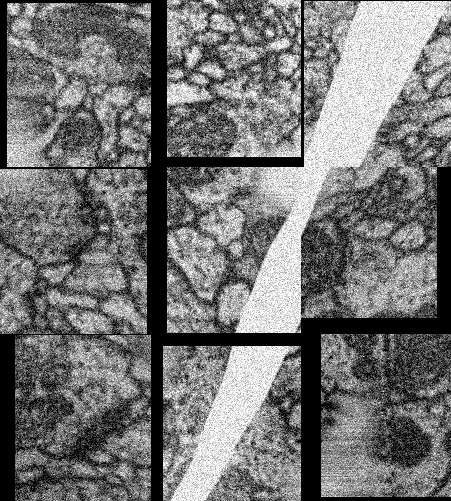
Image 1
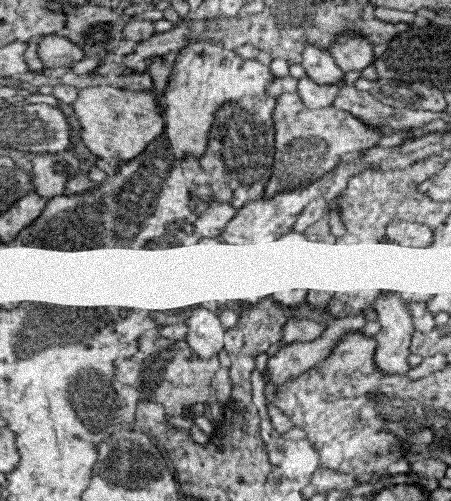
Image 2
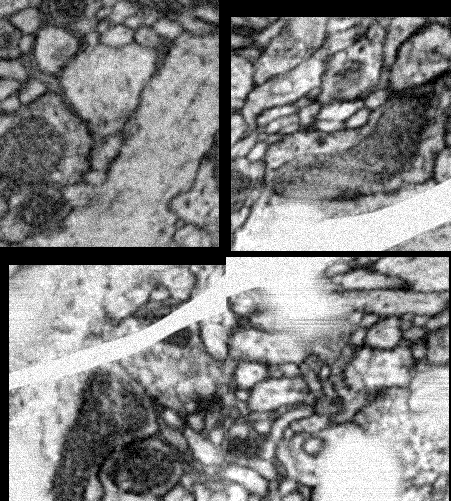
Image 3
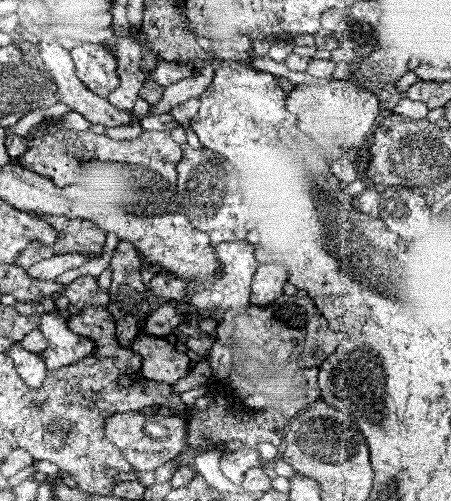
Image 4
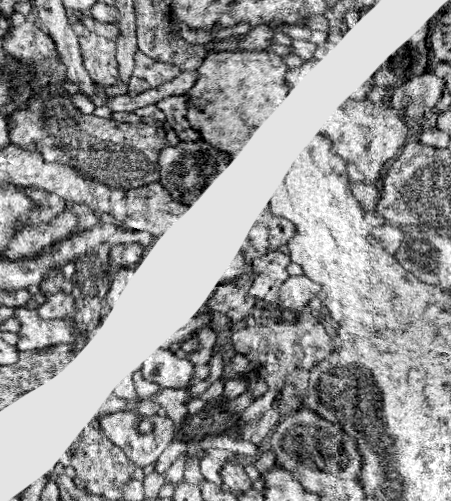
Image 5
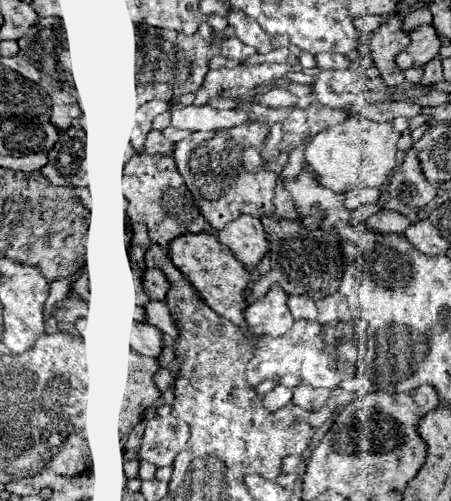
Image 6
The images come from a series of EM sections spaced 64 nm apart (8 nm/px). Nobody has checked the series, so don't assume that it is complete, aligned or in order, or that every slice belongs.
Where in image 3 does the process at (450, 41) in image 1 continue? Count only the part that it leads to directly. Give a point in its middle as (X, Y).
(55, 48)

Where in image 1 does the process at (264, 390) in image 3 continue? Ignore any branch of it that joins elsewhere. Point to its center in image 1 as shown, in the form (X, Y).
(91, 325)

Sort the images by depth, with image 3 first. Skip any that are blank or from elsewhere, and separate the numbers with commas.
3, 5, 4, 2, 6, 1

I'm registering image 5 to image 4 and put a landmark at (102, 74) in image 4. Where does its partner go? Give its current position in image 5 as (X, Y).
(102, 66)

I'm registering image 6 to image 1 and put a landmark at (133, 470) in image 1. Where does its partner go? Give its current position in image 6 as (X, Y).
(148, 472)

